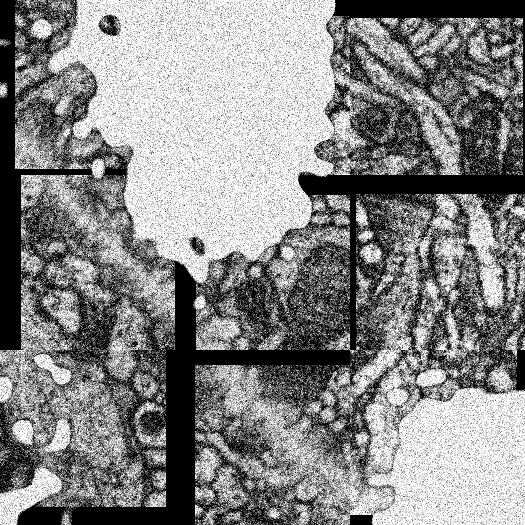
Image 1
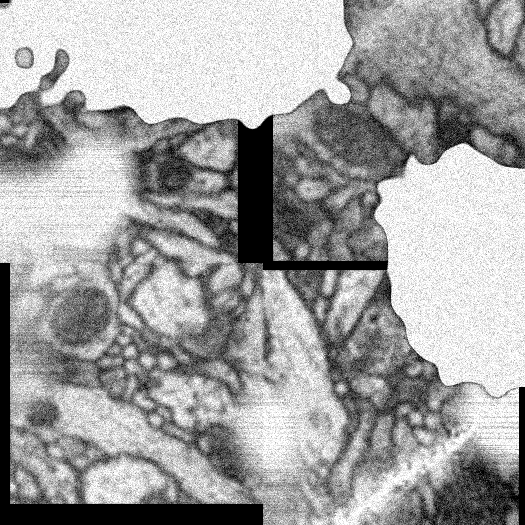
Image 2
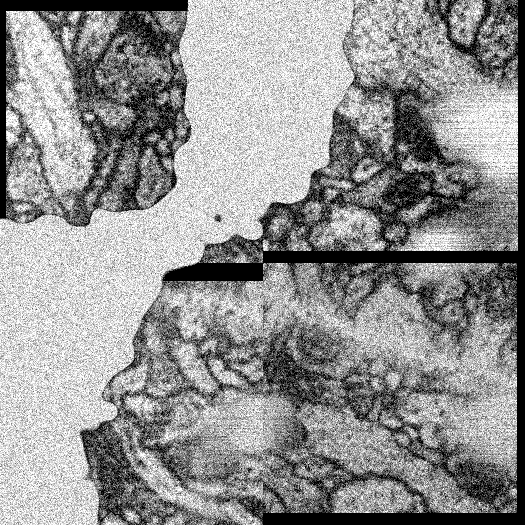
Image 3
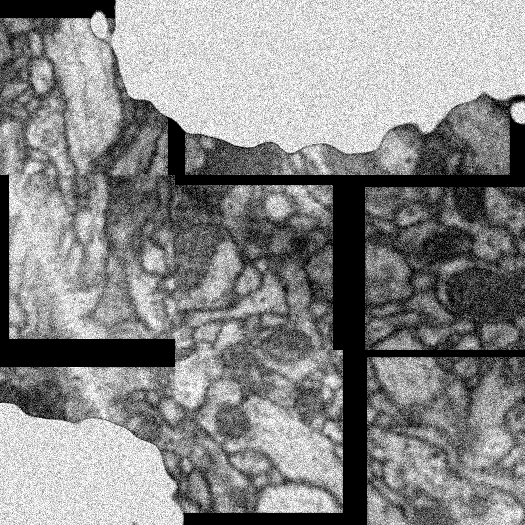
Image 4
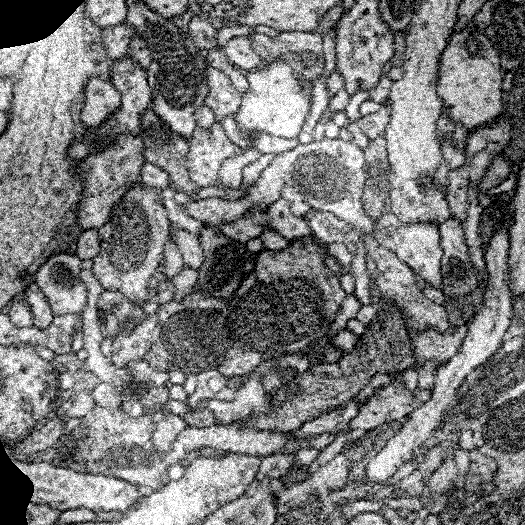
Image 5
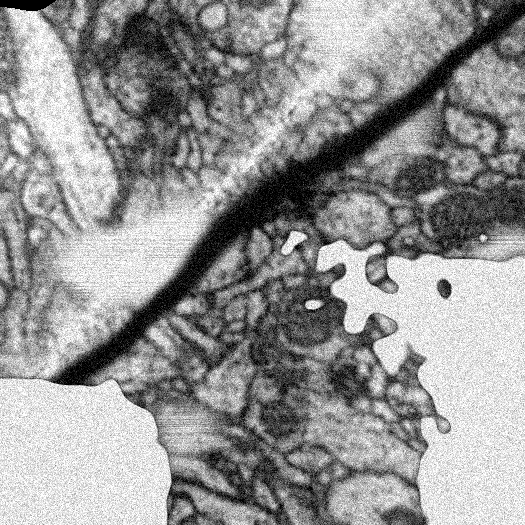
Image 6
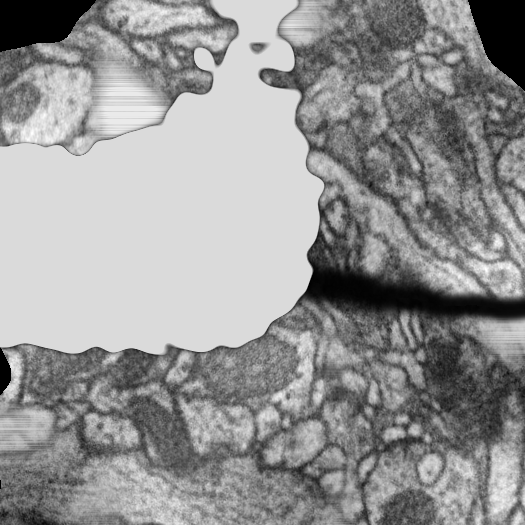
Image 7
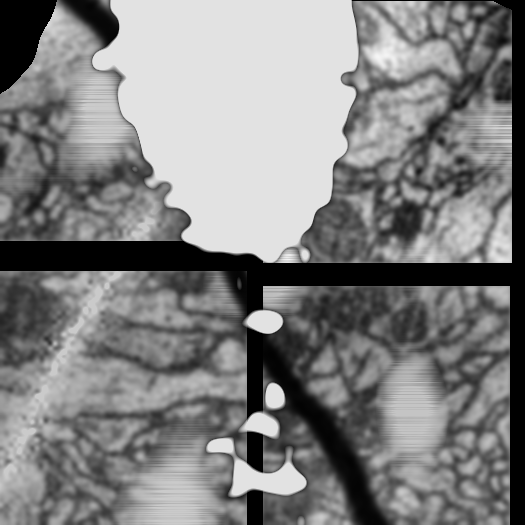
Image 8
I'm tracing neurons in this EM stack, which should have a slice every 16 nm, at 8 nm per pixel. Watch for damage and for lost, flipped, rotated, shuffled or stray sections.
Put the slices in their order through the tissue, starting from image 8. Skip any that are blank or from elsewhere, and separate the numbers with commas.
8, 7, 6, 4, 3, 2, 1, 5

